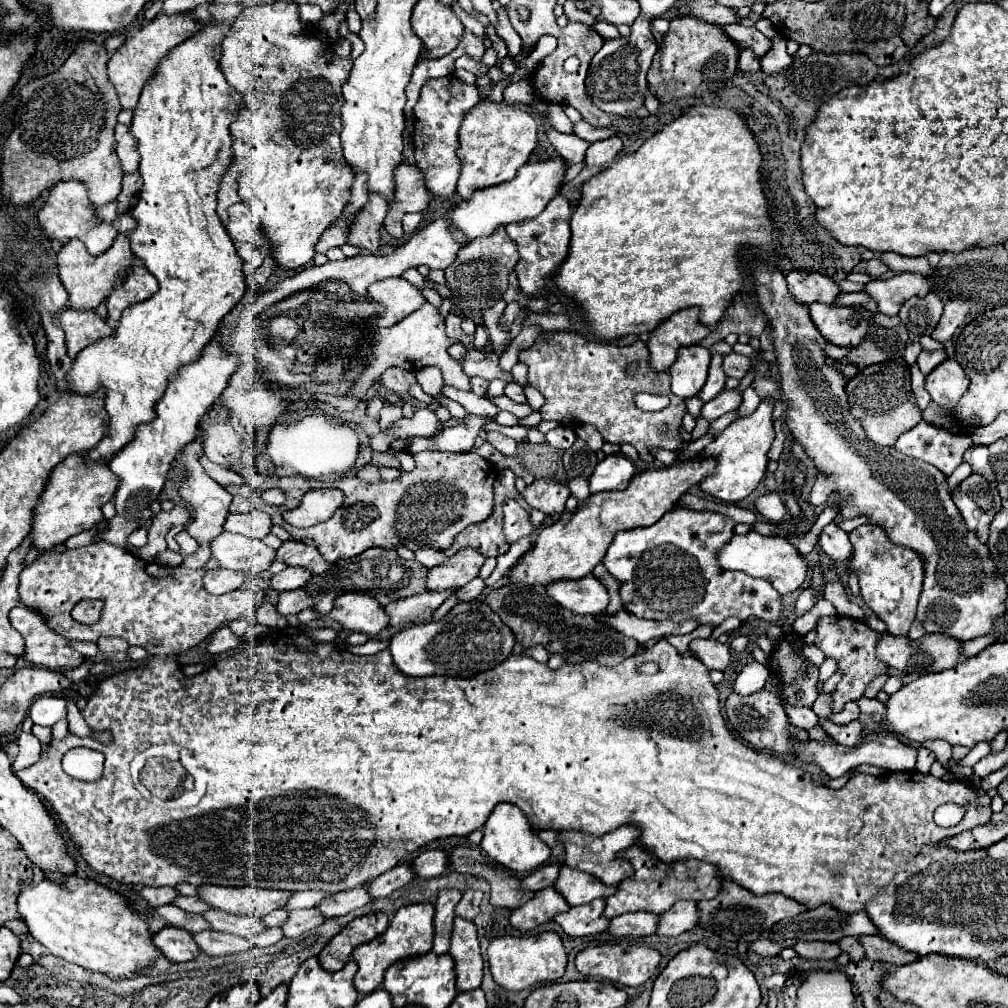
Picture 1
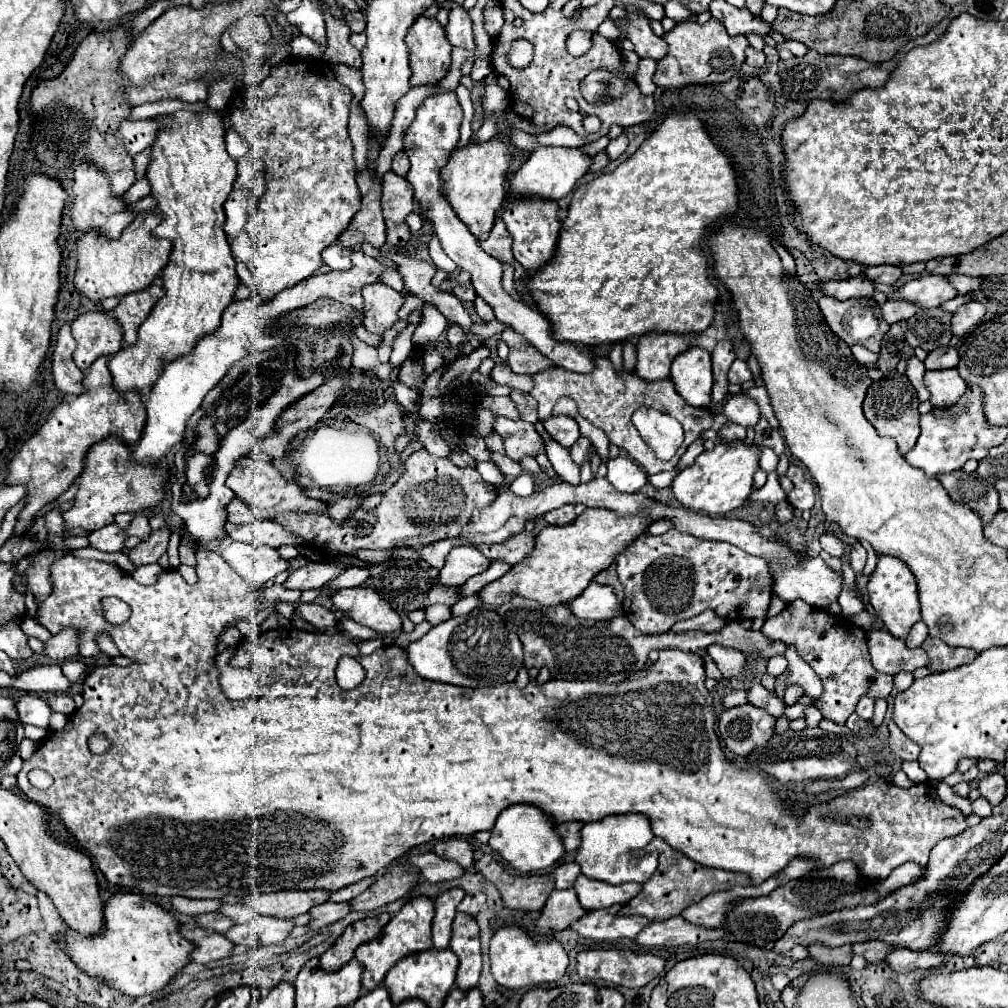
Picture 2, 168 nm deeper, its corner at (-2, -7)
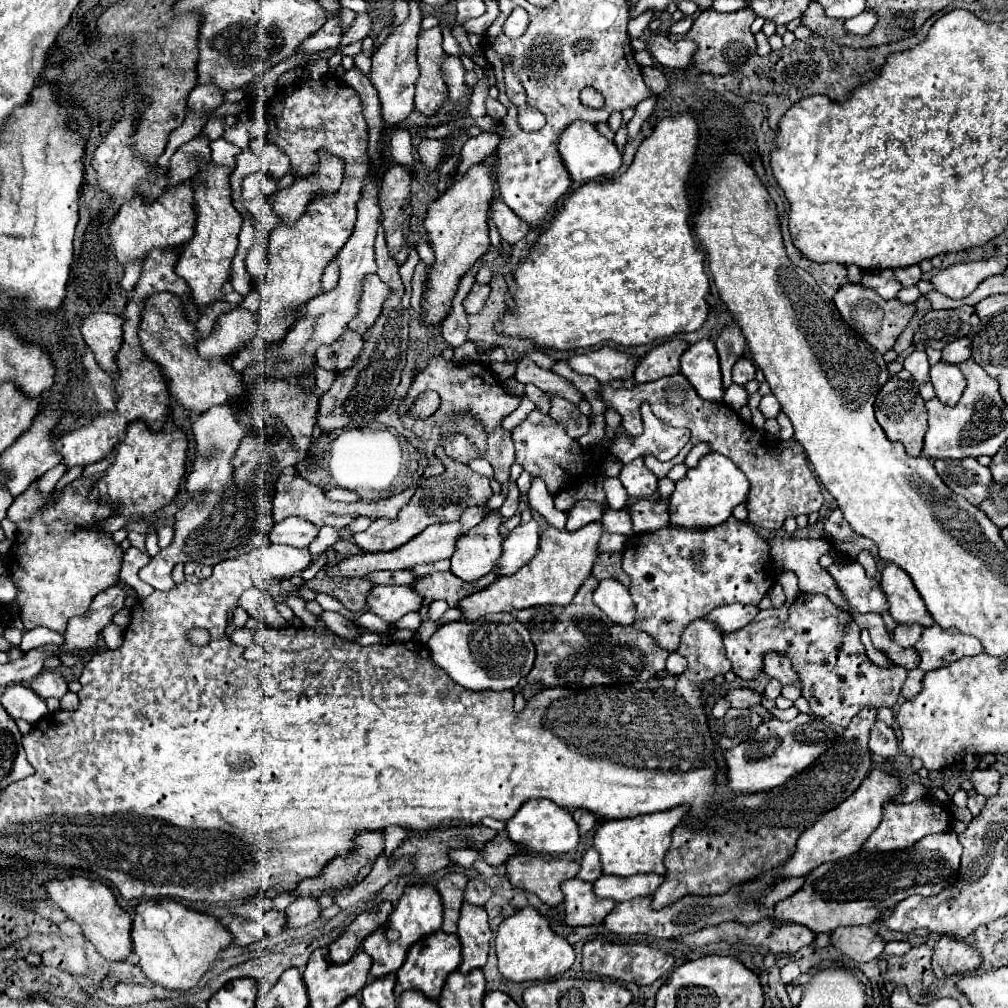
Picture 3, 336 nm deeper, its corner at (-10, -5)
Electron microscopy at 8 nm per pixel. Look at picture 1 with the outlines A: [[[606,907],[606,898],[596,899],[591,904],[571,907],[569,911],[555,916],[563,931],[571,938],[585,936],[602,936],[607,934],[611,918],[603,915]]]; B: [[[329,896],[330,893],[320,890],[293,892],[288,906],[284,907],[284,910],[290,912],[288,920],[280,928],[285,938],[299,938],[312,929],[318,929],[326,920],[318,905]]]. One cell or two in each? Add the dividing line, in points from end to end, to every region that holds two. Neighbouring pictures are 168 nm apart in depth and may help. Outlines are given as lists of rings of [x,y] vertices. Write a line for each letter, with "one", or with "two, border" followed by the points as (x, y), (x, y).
A: one
B: two, border (317, 908), (314, 906), (301, 907), (289, 911)

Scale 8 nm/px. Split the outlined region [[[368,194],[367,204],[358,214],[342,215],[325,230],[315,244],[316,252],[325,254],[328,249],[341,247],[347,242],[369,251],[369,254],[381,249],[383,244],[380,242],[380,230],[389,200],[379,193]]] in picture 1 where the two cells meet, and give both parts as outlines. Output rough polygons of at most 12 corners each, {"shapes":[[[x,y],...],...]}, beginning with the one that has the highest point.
{"shapes":[[[368,192],[356,214],[348,243],[374,254],[389,200]],[[356,214],[337,218],[315,244],[315,251],[345,245]]]}

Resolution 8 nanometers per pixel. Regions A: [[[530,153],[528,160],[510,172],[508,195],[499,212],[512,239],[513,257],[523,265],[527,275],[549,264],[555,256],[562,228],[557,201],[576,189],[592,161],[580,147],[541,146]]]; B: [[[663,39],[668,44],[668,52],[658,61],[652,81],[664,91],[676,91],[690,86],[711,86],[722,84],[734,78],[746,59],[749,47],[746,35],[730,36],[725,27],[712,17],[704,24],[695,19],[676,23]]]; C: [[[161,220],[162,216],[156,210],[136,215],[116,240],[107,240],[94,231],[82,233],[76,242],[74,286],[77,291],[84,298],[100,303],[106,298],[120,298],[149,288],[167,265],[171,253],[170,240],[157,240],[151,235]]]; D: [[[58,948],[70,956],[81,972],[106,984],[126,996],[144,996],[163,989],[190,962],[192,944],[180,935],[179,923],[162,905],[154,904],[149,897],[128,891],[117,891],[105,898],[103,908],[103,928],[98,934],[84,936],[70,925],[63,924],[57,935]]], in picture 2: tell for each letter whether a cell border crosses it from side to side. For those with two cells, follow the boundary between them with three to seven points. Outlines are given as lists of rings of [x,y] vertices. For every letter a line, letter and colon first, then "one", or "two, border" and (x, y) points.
A: two, border (506, 201), (525, 198), (556, 201)
B: one
C: one
D: one

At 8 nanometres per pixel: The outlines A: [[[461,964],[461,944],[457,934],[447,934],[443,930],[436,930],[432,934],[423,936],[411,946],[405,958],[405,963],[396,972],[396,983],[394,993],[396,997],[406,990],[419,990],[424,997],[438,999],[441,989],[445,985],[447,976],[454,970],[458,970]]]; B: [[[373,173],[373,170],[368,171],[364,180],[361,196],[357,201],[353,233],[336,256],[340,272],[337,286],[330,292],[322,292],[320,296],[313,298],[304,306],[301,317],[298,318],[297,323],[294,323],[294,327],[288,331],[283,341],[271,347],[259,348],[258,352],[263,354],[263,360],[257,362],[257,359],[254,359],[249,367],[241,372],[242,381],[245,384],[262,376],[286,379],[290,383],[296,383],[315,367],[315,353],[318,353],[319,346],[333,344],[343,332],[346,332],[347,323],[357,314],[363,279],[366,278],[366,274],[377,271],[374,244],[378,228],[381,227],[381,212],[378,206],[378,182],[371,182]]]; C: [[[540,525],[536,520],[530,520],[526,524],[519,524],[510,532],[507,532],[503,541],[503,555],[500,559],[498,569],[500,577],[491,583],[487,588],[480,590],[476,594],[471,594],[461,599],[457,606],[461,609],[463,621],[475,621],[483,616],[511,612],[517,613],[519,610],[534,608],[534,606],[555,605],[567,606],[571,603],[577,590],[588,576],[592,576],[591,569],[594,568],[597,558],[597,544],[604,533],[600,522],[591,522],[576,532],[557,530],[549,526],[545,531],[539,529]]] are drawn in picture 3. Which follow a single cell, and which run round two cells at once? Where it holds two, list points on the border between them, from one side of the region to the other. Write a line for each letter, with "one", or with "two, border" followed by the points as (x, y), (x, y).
A: one
B: one
C: two, border (540, 532), (538, 550), (534, 556), (513, 573), (500, 577)

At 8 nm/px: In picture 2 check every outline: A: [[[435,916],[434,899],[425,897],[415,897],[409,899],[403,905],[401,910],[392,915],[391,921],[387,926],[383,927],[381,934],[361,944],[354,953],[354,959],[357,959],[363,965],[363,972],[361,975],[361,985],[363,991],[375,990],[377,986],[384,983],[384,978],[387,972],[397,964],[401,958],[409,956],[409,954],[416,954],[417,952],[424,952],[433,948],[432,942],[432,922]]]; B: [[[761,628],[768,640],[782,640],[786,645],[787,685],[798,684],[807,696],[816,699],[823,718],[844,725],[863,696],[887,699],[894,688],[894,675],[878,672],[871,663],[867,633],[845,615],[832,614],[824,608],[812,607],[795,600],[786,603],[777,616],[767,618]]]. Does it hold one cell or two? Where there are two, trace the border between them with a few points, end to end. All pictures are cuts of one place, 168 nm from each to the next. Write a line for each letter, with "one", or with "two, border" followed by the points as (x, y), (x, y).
A: one
B: two, border (786, 645), (789, 644), (799, 654), (822, 683), (822, 692), (817, 699)

